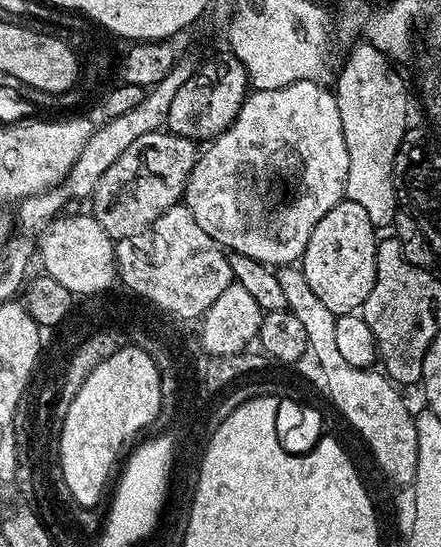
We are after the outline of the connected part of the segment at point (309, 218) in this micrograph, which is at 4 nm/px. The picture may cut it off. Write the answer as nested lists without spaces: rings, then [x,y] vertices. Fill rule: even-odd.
[[[299,114],[281,116],[277,118],[277,122],[269,124],[267,118],[265,124],[257,122],[253,124],[253,120],[249,120],[249,124],[241,126],[241,130],[243,132],[239,140],[237,118],[226,130],[212,139],[213,143],[206,150],[204,147],[200,151],[195,168],[185,185],[183,205],[189,209],[191,216],[195,216],[199,228],[203,228],[203,232],[207,232],[207,236],[211,236],[211,240],[218,242],[226,251],[241,253],[270,268],[292,267],[300,263],[315,224],[319,224],[319,220],[323,220],[323,216],[327,216],[327,212],[331,212],[335,204],[343,201],[333,200],[333,194],[331,196],[321,194],[321,200],[329,198],[329,202],[325,210],[319,208],[317,192],[337,188],[333,178],[337,178],[339,168],[333,168],[333,164],[331,168],[327,168],[329,162],[325,160],[327,152],[325,150],[319,152],[319,144],[309,142],[307,134],[301,134],[305,128],[303,128],[303,116]]]

